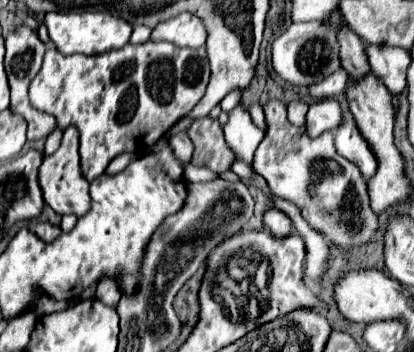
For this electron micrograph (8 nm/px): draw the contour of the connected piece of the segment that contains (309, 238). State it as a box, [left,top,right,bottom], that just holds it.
[270,194,328,278]

